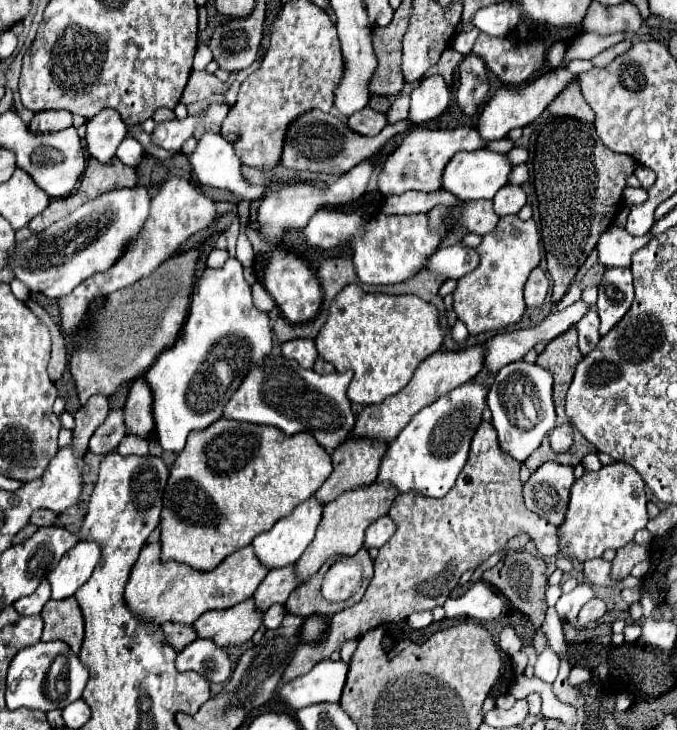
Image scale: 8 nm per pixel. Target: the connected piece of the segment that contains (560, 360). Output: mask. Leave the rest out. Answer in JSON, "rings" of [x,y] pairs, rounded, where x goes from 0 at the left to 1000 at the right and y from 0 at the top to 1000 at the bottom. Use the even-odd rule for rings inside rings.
{"rings":[[[843,448],[838,456],[811,467],[805,481],[790,495],[796,503],[814,508],[817,514],[817,549],[823,574],[835,574],[835,541],[858,492],[861,486],[852,475],[852,451]]]}

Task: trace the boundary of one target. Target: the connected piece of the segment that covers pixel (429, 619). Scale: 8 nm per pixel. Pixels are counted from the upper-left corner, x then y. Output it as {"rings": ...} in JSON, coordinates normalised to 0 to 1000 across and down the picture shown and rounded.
{"rings":[[[616,837],[610,842],[604,842],[604,859],[610,862],[628,862],[640,853],[640,840],[637,837]]]}

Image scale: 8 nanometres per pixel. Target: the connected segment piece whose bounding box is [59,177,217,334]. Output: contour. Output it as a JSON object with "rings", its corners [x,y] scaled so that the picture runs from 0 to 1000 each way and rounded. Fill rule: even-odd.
{"rings":[[[253,242],[241,251],[235,264],[223,273],[223,297],[217,300],[202,333],[167,363],[167,368],[131,379],[126,388],[120,388],[111,399],[105,399],[99,407],[87,410],[90,418],[90,449],[100,458],[108,458],[126,440],[129,421],[140,407],[155,407],[161,401],[170,401],[182,393],[196,390],[199,385],[217,379],[226,368],[232,368],[244,355],[256,352],[258,344],[291,316],[306,314],[321,297],[321,278],[300,267],[291,256],[285,256],[270,242]]]}

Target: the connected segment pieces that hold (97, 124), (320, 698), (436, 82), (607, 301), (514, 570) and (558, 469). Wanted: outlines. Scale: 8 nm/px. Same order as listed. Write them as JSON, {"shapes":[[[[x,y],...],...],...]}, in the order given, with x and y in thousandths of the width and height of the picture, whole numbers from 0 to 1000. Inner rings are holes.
{"shapes":[[[[155,149],[129,166],[126,177],[129,210],[140,215],[146,223],[158,223],[170,212],[185,185],[188,174],[185,168],[179,168],[176,158],[170,152]]],[[[471,905],[453,925],[412,941],[412,955],[430,968],[445,971],[465,963],[501,963],[516,911],[501,905]]],[[[651,103],[628,105],[607,127],[604,166],[622,171],[648,160],[663,144],[663,119]]],[[[897,368],[885,388],[882,426],[888,434],[888,459],[897,459],[929,426],[938,410],[935,379],[929,368]]],[[[778,755],[749,760],[749,763],[740,766],[731,777],[725,777],[722,782],[713,785],[713,796],[722,799],[725,804],[731,804],[734,810],[740,810],[761,834],[767,834],[773,842],[778,842],[790,862],[799,859],[799,853],[802,853],[802,848],[805,848],[805,837],[808,837],[808,826],[805,826],[808,774],[805,774],[802,766],[787,763],[787,760],[778,758]]],[[[802,634],[773,664],[775,692],[787,703],[805,708],[811,716],[826,722],[835,714],[846,662],[846,640]]]]}

